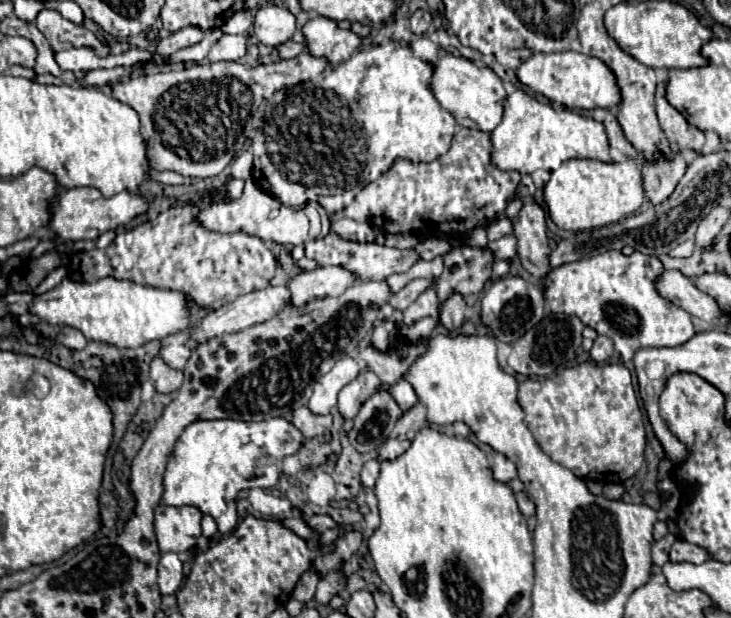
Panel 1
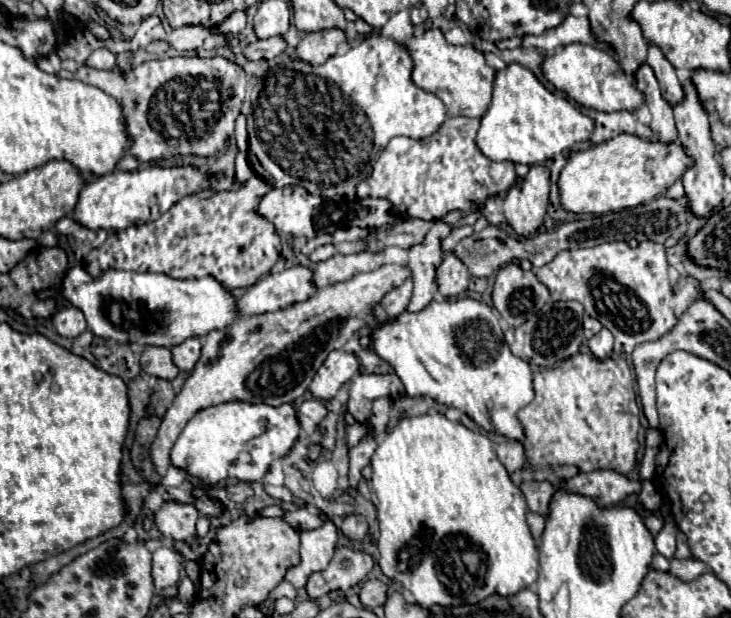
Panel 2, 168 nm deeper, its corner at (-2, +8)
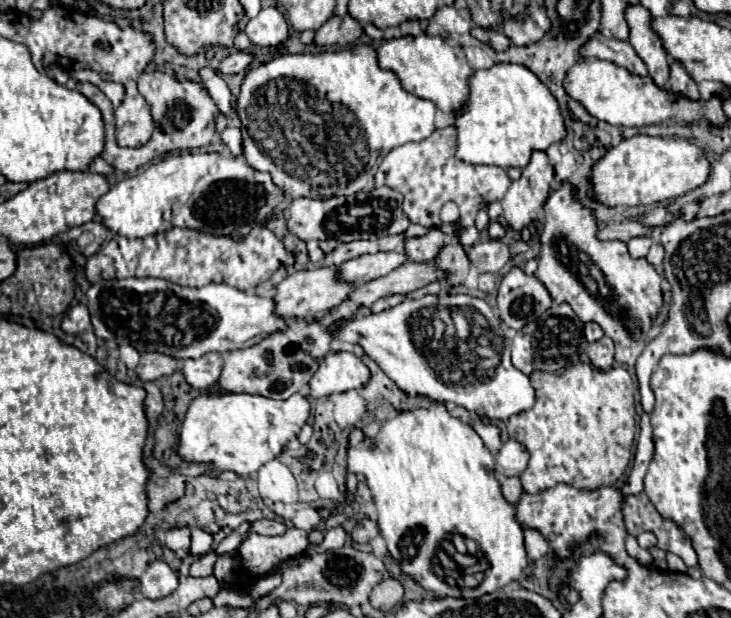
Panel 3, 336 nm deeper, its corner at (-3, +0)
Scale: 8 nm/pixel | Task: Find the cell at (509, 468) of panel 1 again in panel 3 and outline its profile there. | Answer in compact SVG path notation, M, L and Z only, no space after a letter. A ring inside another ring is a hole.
M507 440L501 446L495 462L505 476L521 476L521 472L527 468L529 452L517 440Z

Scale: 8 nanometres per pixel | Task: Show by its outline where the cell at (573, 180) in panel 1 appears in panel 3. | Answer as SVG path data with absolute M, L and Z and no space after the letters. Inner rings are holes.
M637 134L629 140L621 140L619 146L611 148L595 166L591 172L593 190L599 202L607 206L639 206L639 204L655 204L671 198L679 198L707 182L711 174L711 162L705 156L705 150L699 148L691 140L683 138L661 138L661 136L643 136Z

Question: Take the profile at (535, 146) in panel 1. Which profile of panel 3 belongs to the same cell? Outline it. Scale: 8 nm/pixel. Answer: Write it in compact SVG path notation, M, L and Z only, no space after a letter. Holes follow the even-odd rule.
M503 62L471 74L469 98L463 110L457 110L451 126L457 130L455 156L459 160L501 168L523 168L529 162L529 152L547 150L549 144L565 138L563 116L549 88L529 68Z

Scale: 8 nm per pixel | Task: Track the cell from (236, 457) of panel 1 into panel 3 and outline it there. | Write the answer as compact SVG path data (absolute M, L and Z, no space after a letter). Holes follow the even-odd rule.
M217 386L201 390L187 410L179 438L179 456L189 462L207 462L215 470L251 476L261 464L279 456L285 444L297 438L297 432L309 418L309 400L299 392L287 400L273 400L259 394L223 392Z

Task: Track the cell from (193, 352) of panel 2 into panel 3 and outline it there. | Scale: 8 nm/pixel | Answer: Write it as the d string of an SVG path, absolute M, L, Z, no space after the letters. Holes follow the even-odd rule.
M215 352L205 354L197 360L183 362L185 380L197 390L205 390L213 382L217 382L221 376L221 370L223 370L223 356L215 354Z

